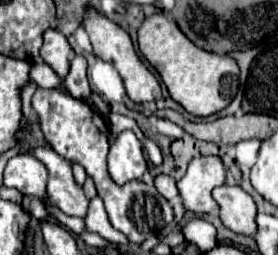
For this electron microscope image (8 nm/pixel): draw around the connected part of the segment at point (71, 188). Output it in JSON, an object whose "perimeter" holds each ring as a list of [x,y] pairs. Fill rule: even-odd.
{"perimeter":[[[40,146],[32,152],[48,168],[48,200],[68,216],[84,218],[88,198],[72,178],[72,164],[56,154],[50,146]]]}

